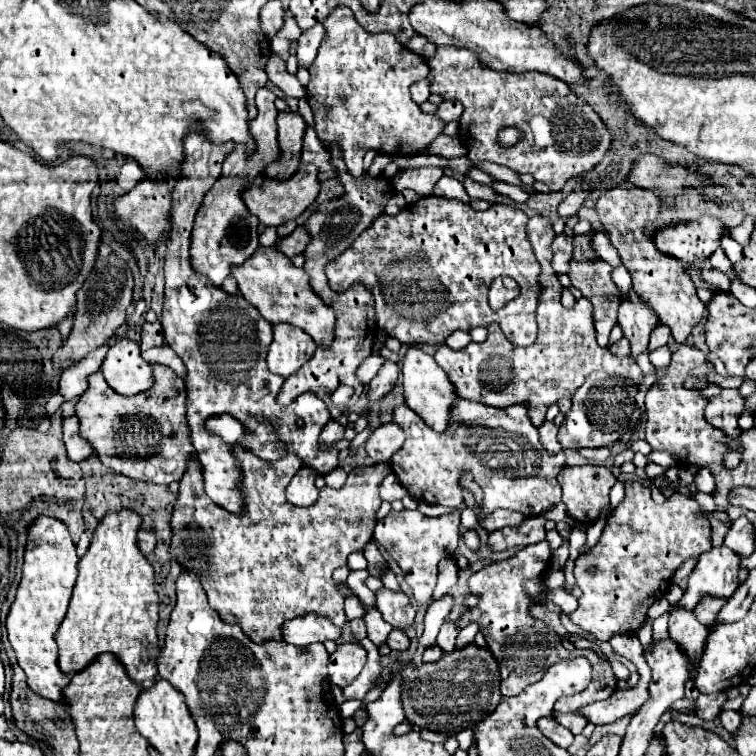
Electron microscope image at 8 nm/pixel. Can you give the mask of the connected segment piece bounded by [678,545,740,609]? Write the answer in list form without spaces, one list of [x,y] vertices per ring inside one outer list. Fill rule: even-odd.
[[[718,547],[700,555],[696,569],[688,579],[688,589],[678,603],[684,609],[694,609],[706,597],[730,599],[738,589],[738,567],[740,557],[728,549]]]

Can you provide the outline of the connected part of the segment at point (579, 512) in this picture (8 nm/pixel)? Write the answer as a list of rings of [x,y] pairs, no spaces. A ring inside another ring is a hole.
[[[584,465],[564,467],[558,475],[562,485],[562,501],[572,519],[580,523],[592,523],[600,511],[610,503],[608,493],[616,483],[614,473],[608,467]]]

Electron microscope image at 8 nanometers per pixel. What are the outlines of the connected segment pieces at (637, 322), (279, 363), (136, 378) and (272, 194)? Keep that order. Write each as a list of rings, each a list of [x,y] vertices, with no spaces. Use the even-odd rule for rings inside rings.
[[[622,301],[620,309],[618,309],[618,325],[624,331],[624,337],[630,341],[632,357],[636,357],[640,353],[648,353],[650,333],[658,321],[660,321],[658,315],[646,303]]]
[[[286,323],[274,325],[274,341],[268,351],[268,369],[280,377],[294,375],[316,351],[314,339]]]
[[[126,337],[116,339],[116,343],[108,349],[102,375],[116,393],[126,397],[144,393],[154,383],[152,367],[142,359],[140,345]]]
[[[300,165],[298,173],[290,177],[288,181],[276,181],[276,179],[264,179],[262,187],[250,187],[242,193],[250,213],[254,213],[264,225],[278,227],[286,223],[288,219],[298,219],[318,197],[320,193],[320,181],[318,181],[318,167],[316,165]]]

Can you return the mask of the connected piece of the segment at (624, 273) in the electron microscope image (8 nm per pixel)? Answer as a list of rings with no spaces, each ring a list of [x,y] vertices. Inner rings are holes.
[[[614,267],[614,271],[612,271],[612,279],[614,279],[614,283],[618,285],[618,289],[622,291],[622,299],[626,299],[626,295],[628,295],[628,289],[632,287],[632,279],[630,279],[630,273],[628,273],[628,269],[626,267]]]

